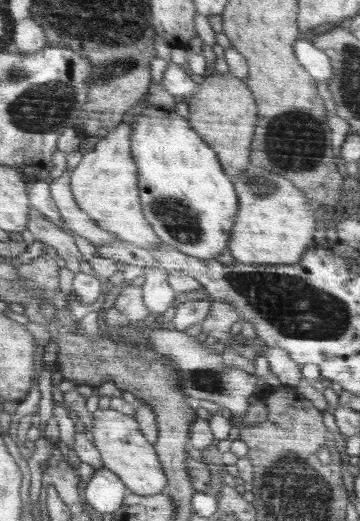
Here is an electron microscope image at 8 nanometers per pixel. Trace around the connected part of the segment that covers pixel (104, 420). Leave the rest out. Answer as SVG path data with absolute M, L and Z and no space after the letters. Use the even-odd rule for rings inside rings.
M115 408L101 409L94 412L91 437L101 451L105 466L116 472L130 488L130 493L151 496L164 492L169 484L169 475L162 463L156 444L149 442L141 431L136 416L129 416Z

